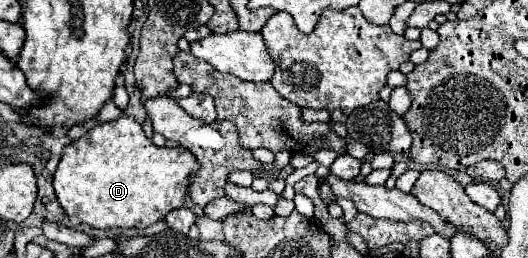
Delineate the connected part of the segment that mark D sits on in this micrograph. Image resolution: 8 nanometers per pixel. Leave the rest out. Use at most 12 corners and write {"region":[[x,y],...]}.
{"region":[[133,117],[63,149],[59,205],[145,229],[183,207],[197,159]]}

